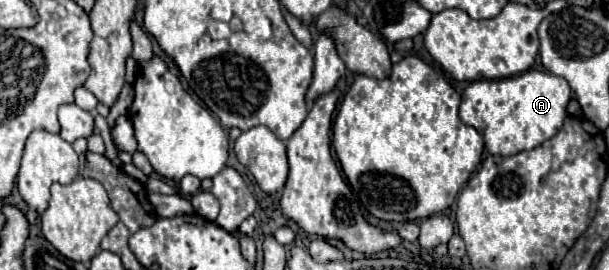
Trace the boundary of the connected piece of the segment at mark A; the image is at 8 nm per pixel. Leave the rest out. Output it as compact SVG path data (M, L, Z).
M527 70L511 78L471 82L463 92L459 118L465 124L481 130L487 152L509 156L521 150L531 150L557 134L567 118L569 96L571 88L565 78L549 72Z

